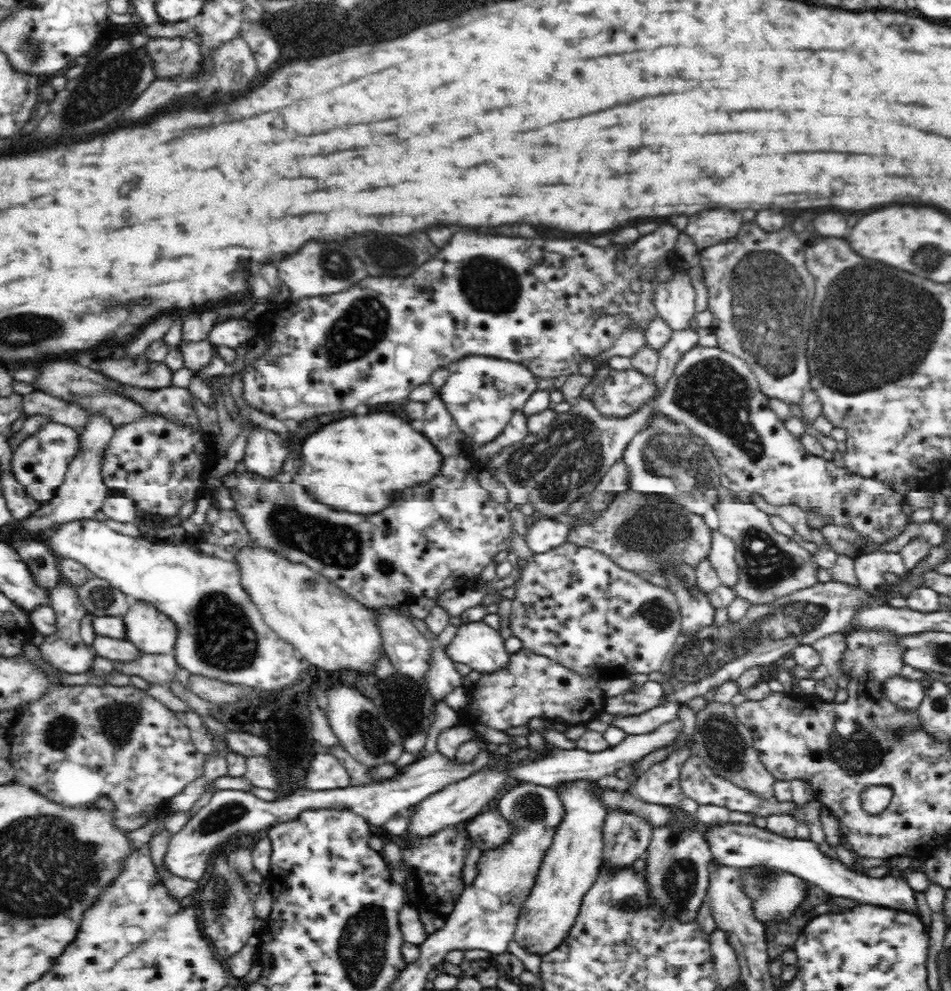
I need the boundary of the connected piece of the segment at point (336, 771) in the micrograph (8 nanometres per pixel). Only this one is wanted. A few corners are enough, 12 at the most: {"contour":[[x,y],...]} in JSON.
{"contour":[[333,754],[314,755],[308,789],[350,786],[351,776]]}

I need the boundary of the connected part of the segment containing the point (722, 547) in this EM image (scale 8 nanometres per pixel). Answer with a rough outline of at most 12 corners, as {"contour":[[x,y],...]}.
{"contour":[[719,529],[710,530],[712,563],[722,585],[738,580],[736,545]]}

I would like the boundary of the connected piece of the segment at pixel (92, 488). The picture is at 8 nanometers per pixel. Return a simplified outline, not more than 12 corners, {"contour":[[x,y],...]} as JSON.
{"contour":[[103,416],[81,434],[56,496],[16,531],[47,537],[52,524],[100,516],[109,495],[102,452]]}

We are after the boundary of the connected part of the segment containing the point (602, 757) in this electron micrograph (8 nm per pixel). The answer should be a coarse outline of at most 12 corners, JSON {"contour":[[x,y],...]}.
{"contour":[[679,718],[591,753],[558,749],[517,764],[514,781],[603,781],[681,732]]}

